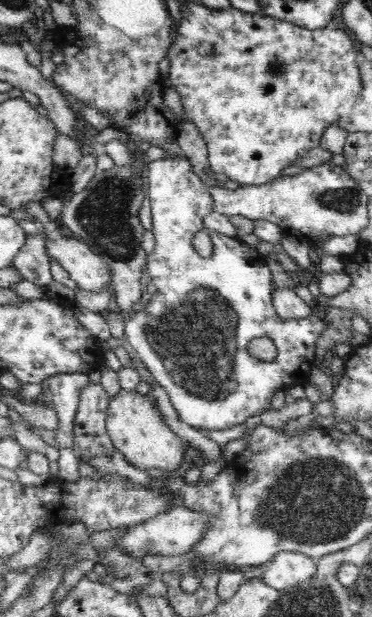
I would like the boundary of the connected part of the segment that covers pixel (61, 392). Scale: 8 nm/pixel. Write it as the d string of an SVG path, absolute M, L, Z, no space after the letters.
M63 373L48 378L48 388L51 391L52 407L62 419L62 445L71 446L73 443L72 422L79 402L81 392L89 384L88 373Z

